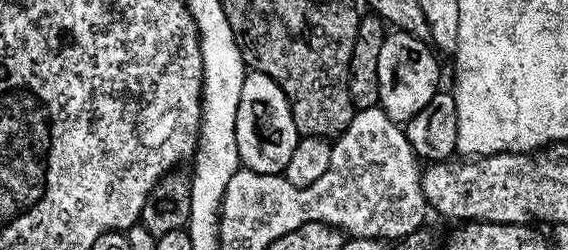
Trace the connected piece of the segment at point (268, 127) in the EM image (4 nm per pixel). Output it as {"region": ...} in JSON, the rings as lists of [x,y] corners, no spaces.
{"region":[[[250,71],[246,74],[244,89],[240,89],[240,105],[236,109],[236,149],[241,166],[247,171],[255,171],[261,175],[283,174],[299,138],[296,125],[292,121],[290,103],[284,97],[280,85],[276,85],[276,81],[272,81],[272,77],[268,77],[262,71]]]}

